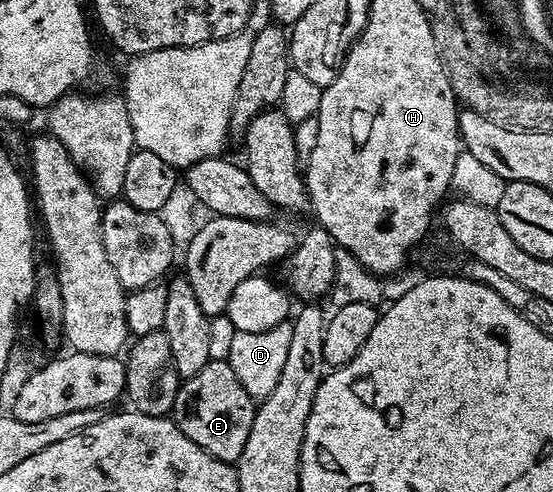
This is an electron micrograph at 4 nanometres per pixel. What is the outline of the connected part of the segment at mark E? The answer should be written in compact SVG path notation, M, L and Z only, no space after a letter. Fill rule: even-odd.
M211 359L200 373L181 380L172 418L184 437L196 441L200 449L220 461L237 464L240 453L244 453L244 441L248 441L248 432L252 430L255 410L256 402L236 377L232 365L226 359Z

